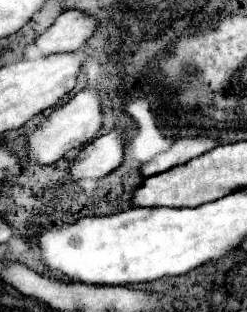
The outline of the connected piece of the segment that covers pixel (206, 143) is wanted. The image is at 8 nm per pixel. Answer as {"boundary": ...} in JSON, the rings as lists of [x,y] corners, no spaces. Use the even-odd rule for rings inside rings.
{"boundary":[[[185,137],[185,139],[179,139],[167,151],[163,151],[157,157],[153,157],[151,161],[143,163],[139,173],[143,177],[163,173],[163,171],[167,171],[175,165],[181,165],[181,163],[197,157],[197,155],[203,155],[205,151],[211,151],[219,143],[221,143],[221,139],[213,139],[213,137]]]}

